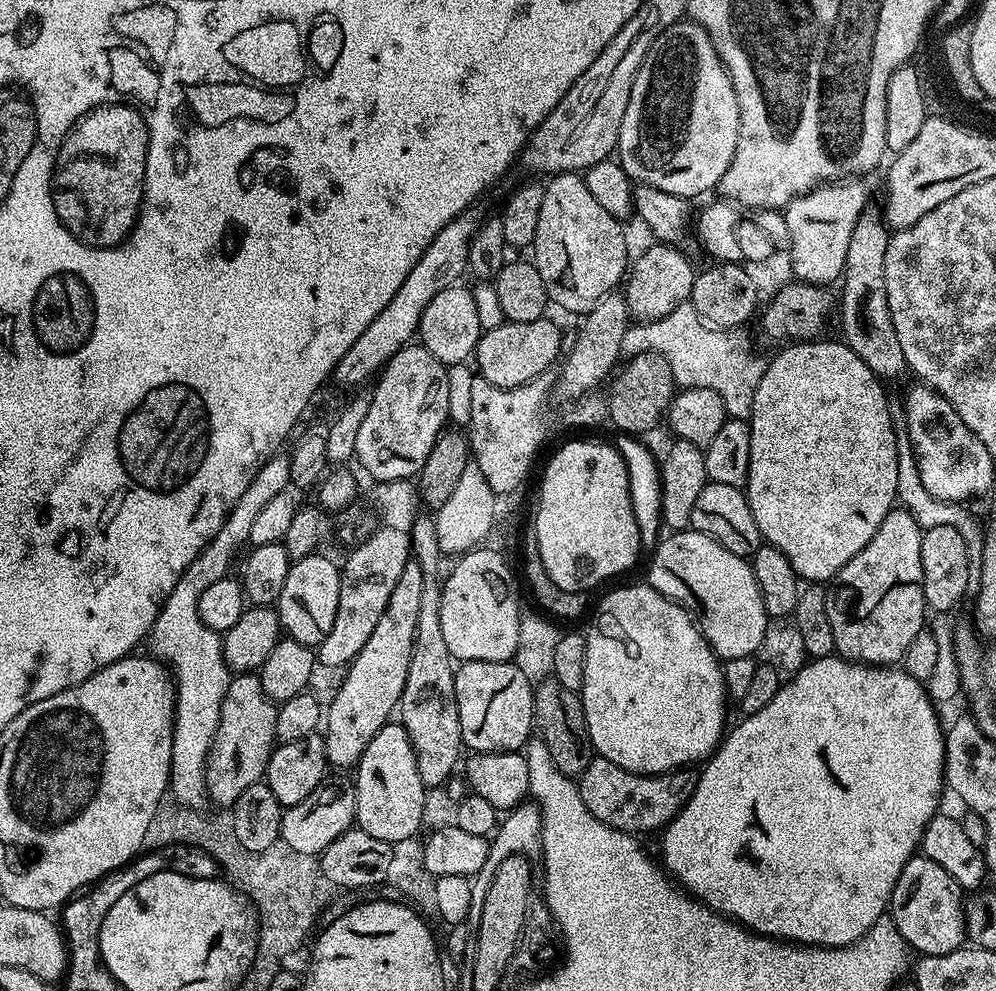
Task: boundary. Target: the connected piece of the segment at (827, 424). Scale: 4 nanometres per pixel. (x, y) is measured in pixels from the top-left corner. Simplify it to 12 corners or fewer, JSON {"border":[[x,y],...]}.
{"border":[[789,343],[754,394],[750,514],[831,581],[897,503],[880,377]]}

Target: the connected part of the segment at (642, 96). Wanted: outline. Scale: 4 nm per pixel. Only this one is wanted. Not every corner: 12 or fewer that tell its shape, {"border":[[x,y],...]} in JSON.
{"border":[[701,24],[648,48],[616,152],[693,198],[738,146],[738,98]]}

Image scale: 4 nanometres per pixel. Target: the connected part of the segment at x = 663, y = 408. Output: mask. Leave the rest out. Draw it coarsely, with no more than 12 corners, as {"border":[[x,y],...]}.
{"border":[[660,352],[625,359],[609,418],[641,434],[665,419],[678,385]]}

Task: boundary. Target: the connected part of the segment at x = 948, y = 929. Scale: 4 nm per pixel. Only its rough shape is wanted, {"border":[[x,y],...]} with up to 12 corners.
{"border":[[917,854],[894,882],[890,920],[920,956],[962,947],[960,884]]}

